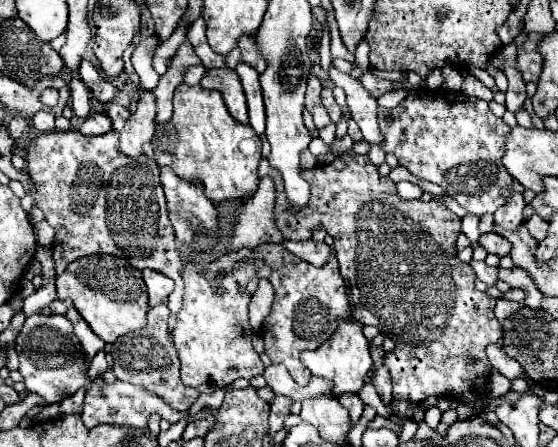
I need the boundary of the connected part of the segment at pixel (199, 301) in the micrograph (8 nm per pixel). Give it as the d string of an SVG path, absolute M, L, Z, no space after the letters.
M187 262L183 268L183 280L185 280L185 296L183 296L183 308L177 314L177 326L173 330L173 344L177 346L177 356L181 362L181 382L185 386L191 386L199 392L215 392L227 384L231 384L237 378L253 378L257 374L263 374L265 366L261 364L259 354L251 346L251 324L249 324L249 300L251 296L247 294L247 282L255 274L255 268L245 262L247 266L239 266L233 274L225 276L221 284L211 284L203 272L199 272L197 262Z

